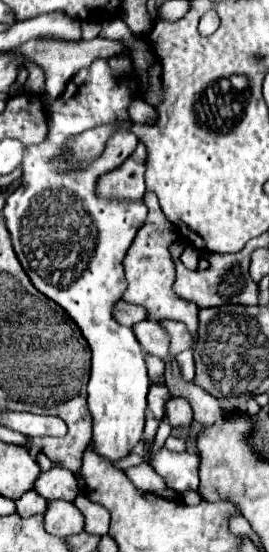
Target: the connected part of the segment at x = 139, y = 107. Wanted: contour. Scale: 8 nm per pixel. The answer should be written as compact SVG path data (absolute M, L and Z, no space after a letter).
M135 97L132 99L128 114L133 122L144 124L151 119L151 122L156 120L156 113L154 108L145 102L143 99Z

